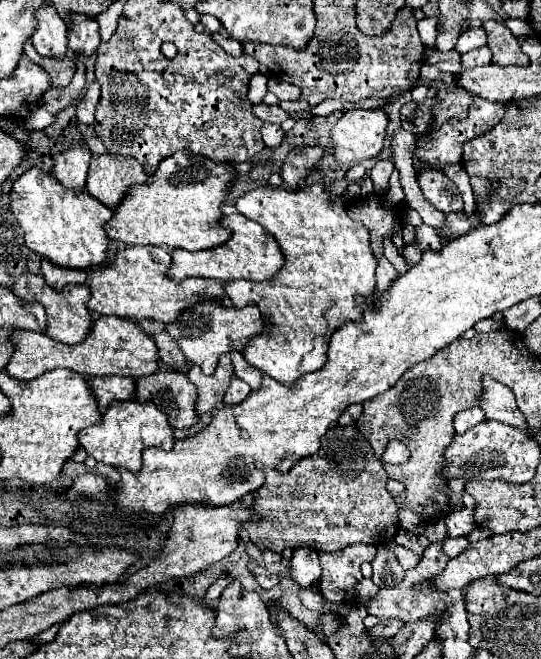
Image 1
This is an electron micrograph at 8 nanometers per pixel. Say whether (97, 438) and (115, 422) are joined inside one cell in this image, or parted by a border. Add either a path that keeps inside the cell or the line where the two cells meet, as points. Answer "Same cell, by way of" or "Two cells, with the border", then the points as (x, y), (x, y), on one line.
Same cell, by way of (108, 432)

